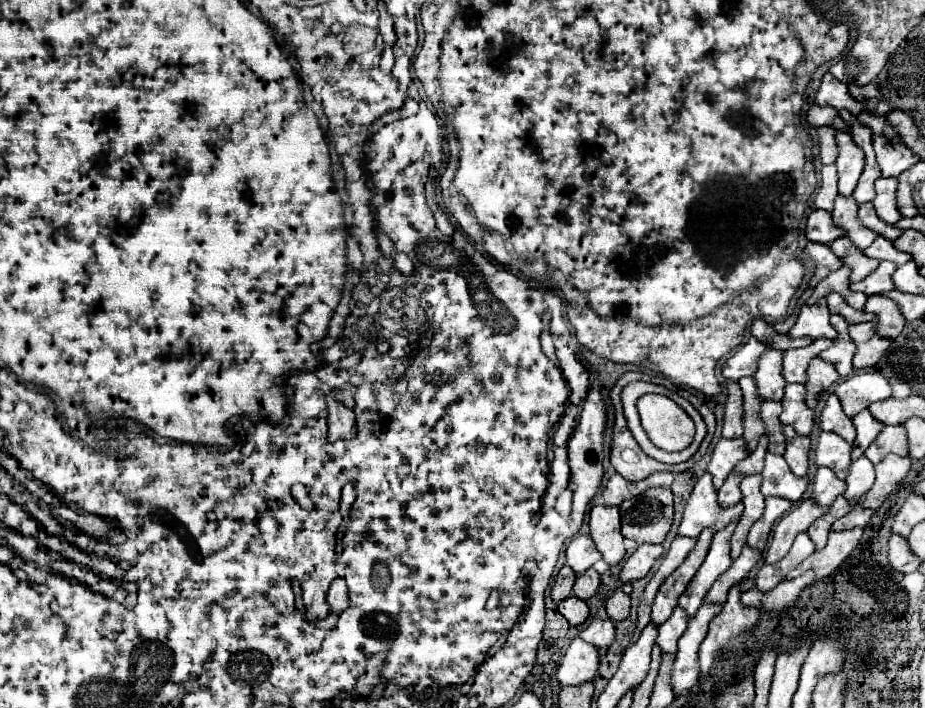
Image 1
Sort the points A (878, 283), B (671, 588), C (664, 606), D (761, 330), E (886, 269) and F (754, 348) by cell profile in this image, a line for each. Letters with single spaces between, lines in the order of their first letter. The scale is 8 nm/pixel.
A E
B C
D
F

